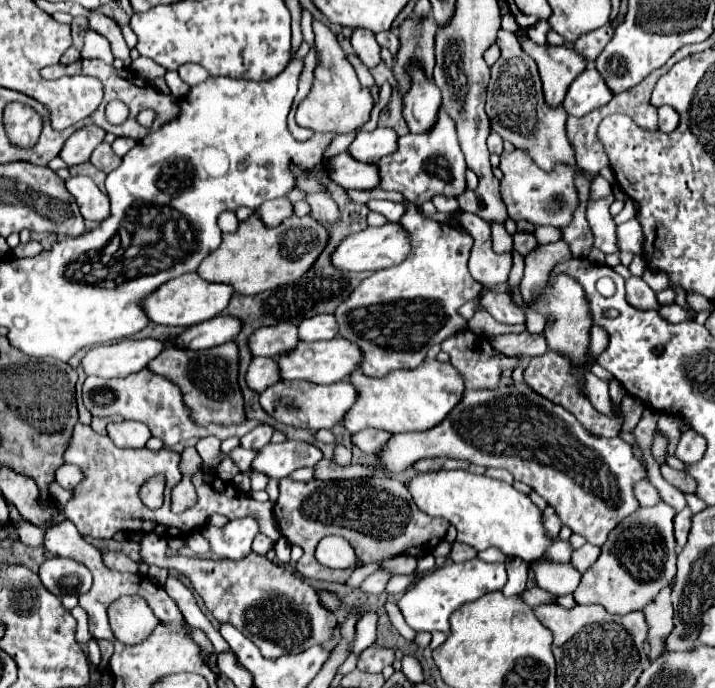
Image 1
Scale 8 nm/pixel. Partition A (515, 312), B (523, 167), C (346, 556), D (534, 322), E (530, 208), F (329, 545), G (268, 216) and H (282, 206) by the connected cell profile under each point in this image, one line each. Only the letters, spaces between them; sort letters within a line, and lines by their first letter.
A
B E
C F
D
G H

